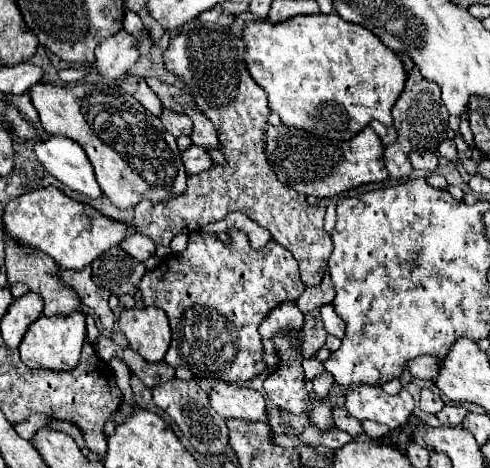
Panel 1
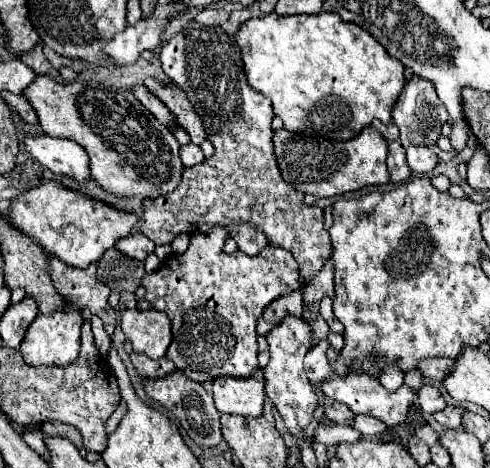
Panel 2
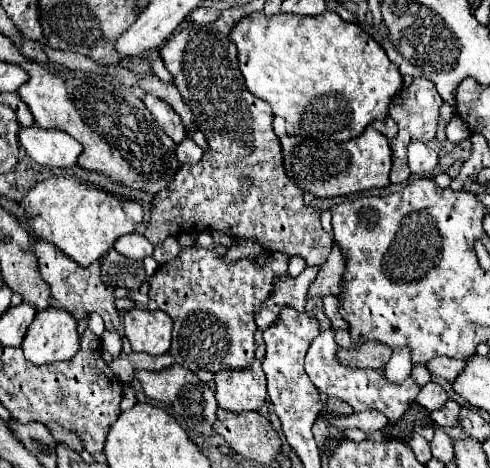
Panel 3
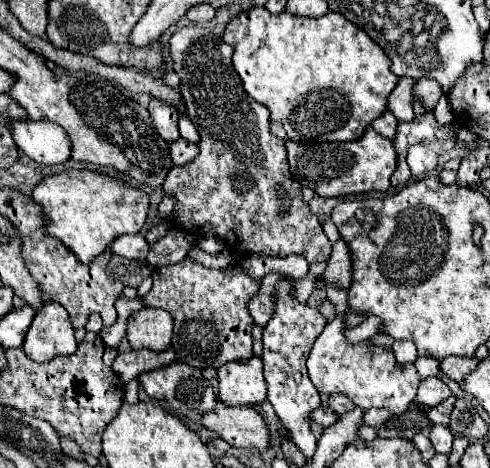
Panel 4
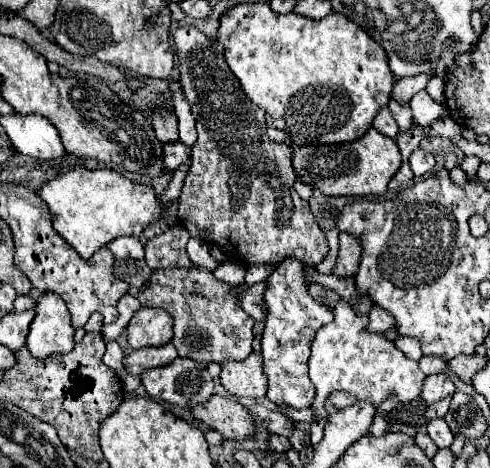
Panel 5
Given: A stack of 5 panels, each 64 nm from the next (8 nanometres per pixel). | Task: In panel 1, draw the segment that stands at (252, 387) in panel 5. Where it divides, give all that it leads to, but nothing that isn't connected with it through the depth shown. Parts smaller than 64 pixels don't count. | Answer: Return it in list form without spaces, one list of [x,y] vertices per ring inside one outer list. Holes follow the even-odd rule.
[[[218,380],[210,392],[210,406],[222,418],[268,422],[266,408],[264,408],[266,406],[264,396],[254,388],[236,386],[232,382]]]

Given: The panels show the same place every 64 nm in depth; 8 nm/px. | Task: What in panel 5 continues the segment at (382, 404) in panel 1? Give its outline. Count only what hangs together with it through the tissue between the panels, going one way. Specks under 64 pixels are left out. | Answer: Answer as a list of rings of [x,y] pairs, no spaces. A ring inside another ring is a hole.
[[[338,300],[334,306],[334,320],[316,332],[312,356],[308,360],[310,380],[316,388],[316,400],[312,402],[314,422],[310,424],[312,448],[316,448],[316,444],[324,438],[324,426],[328,424],[326,400],[334,390],[344,390],[372,404],[384,402],[390,394],[396,394],[400,404],[406,404],[420,394],[426,376],[418,368],[418,362],[410,360],[382,332],[370,332],[368,324],[370,318],[366,314],[358,314],[350,302]]]

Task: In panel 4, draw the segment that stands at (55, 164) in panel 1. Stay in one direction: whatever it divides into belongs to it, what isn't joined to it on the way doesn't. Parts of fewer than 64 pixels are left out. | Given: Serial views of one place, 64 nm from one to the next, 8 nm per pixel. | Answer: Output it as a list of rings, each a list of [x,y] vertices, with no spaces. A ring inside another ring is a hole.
[[[10,120],[8,128],[18,150],[40,164],[62,164],[70,158],[66,132],[50,120]]]

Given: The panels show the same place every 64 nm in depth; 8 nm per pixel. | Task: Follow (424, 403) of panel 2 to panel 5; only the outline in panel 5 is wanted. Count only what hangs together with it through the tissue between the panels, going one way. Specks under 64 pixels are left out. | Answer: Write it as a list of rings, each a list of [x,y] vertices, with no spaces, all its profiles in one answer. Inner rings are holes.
[[[434,374],[434,376],[428,376],[424,380],[424,388],[422,388],[422,398],[432,404],[432,402],[438,402],[446,396],[452,396],[456,390],[452,378],[448,374]]]

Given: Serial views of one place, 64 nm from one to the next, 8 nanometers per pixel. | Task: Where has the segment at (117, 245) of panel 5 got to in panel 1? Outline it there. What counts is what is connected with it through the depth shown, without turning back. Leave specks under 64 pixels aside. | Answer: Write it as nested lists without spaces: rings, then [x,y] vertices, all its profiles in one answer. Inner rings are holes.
[[[134,232],[120,242],[120,248],[124,248],[124,252],[128,252],[132,258],[136,258],[140,262],[146,262],[154,254],[156,244],[152,244],[152,240],[148,236]]]

